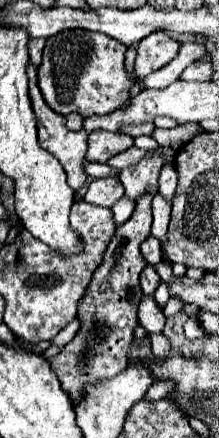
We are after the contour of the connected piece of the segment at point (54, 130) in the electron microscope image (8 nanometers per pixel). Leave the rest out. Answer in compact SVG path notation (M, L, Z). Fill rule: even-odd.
M28 62L28 94L30 94L30 102L32 102L32 110L36 114L36 120L38 120L38 142L44 150L48 150L50 154L54 154L58 158L58 162L64 166L66 174L68 174L68 184L78 190L84 186L86 182L86 174L82 170L82 160L86 156L86 132L84 130L78 130L78 132L70 132L66 128L66 118L56 114L48 104L44 104L44 98L40 94L40 88L38 88L38 78L36 78L36 66L32 62Z

